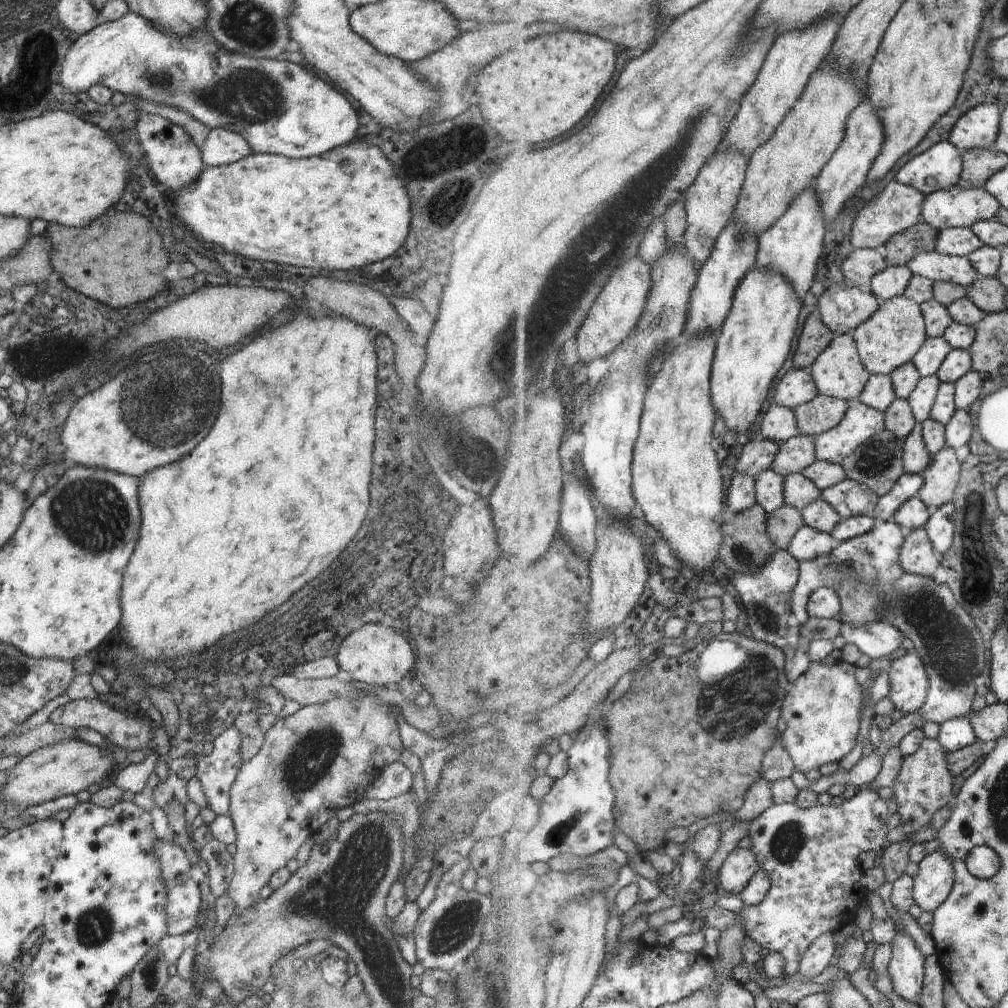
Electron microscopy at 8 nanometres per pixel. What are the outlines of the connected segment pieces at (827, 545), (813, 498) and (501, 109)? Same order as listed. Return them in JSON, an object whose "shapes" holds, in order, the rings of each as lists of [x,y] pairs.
{"shapes":[[[[806,524],[794,537],[788,549],[801,564],[826,555],[832,555],[842,544],[833,534],[828,534]]],[[[804,473],[787,476],[785,493],[787,504],[796,506],[800,510],[804,510],[824,498],[824,491]]],[[[562,30],[554,34],[544,34],[540,38],[534,38],[530,46],[520,44],[512,50],[506,50],[494,62],[490,62],[482,74],[478,76],[476,92],[480,96],[480,112],[484,120],[502,134],[508,142],[530,142],[530,144],[542,144],[556,140],[570,132],[576,124],[580,124],[590,110],[600,100],[606,86],[616,76],[616,44],[610,40],[604,40],[596,34],[586,32],[574,32],[574,30]]]]}

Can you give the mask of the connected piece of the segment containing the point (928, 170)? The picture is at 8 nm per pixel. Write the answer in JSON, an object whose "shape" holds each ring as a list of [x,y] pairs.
{"shape":[[[944,141],[939,142],[930,150],[919,154],[916,158],[909,160],[904,167],[900,169],[896,180],[908,186],[914,186],[928,196],[939,190],[954,189],[961,184],[964,174],[964,151],[960,150],[951,141]]]}

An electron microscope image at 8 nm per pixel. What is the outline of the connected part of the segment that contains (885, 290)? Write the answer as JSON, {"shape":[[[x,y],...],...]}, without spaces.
{"shape":[[[908,265],[889,266],[873,278],[872,290],[883,304],[897,296],[906,295],[914,276],[913,270]]]}

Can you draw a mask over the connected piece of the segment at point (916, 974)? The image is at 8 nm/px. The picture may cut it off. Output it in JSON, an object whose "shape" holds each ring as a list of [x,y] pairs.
{"shape":[[[898,933],[892,947],[893,958],[888,969],[893,988],[898,996],[918,1005],[924,994],[926,957],[909,934]]]}

